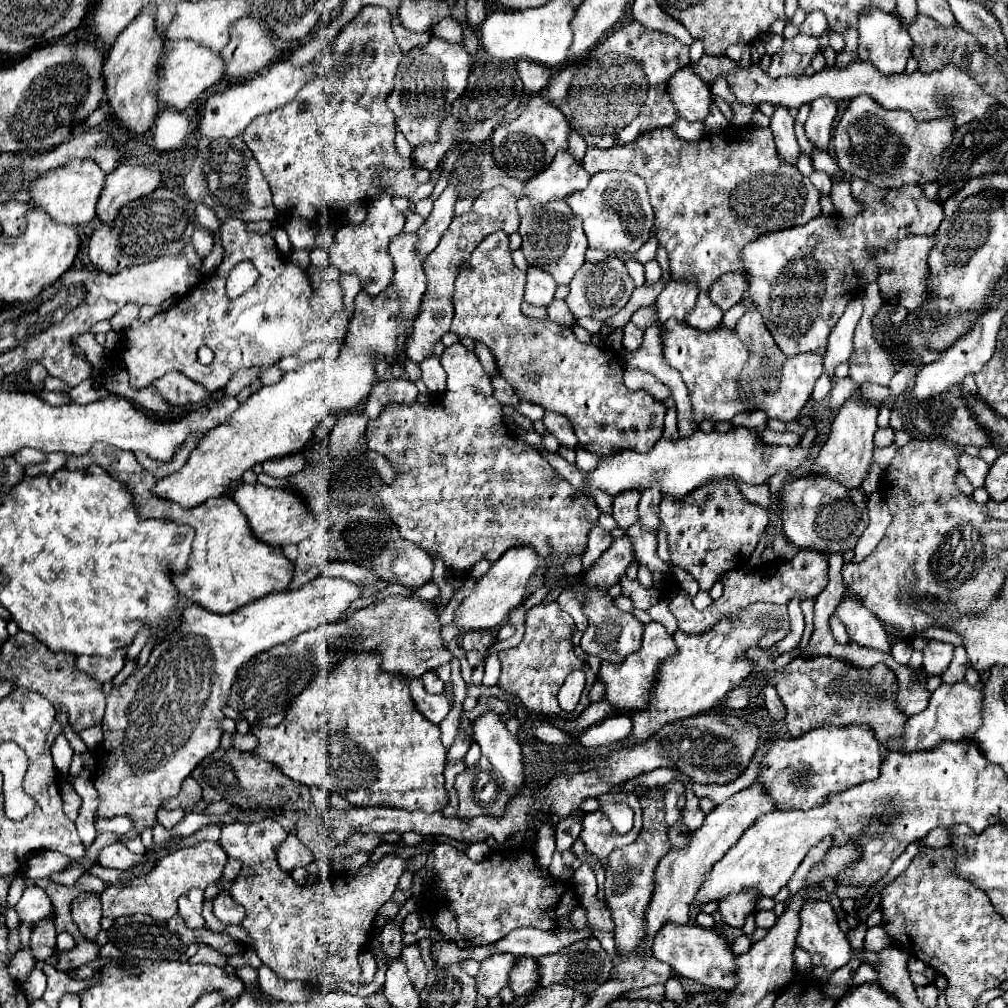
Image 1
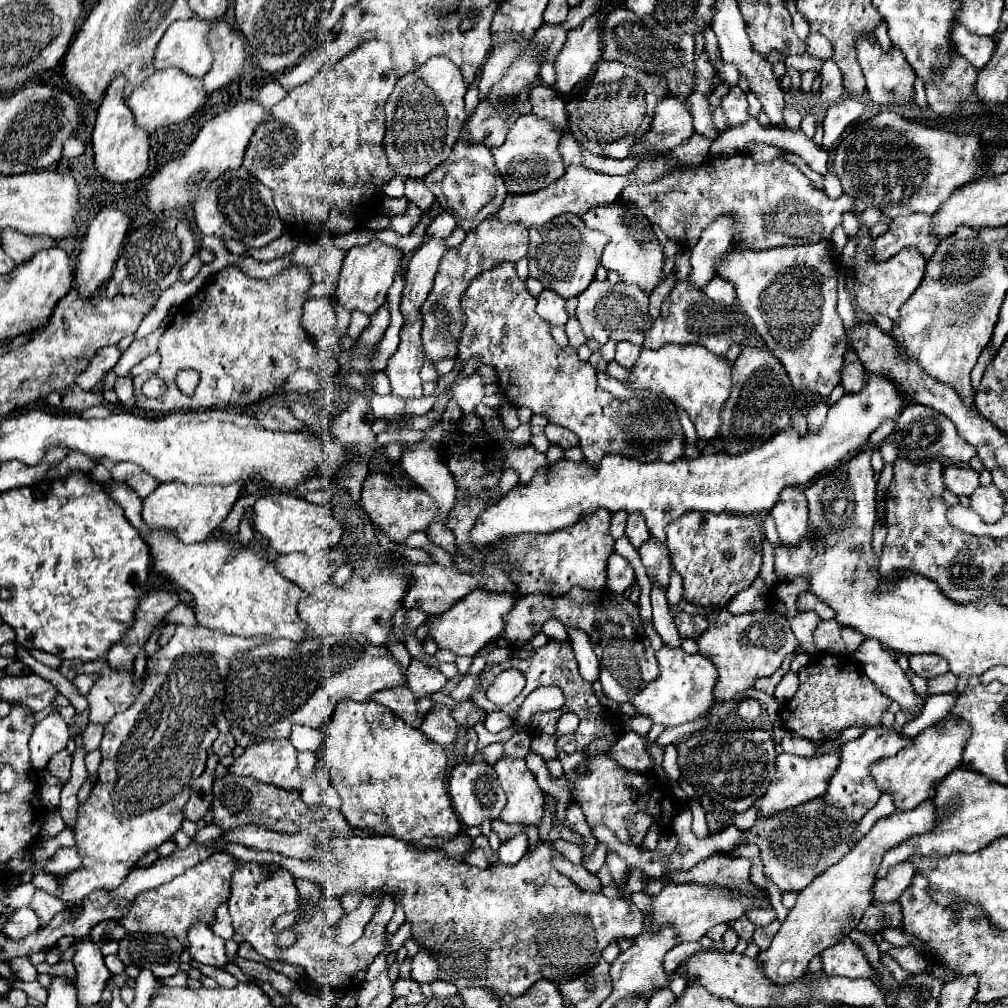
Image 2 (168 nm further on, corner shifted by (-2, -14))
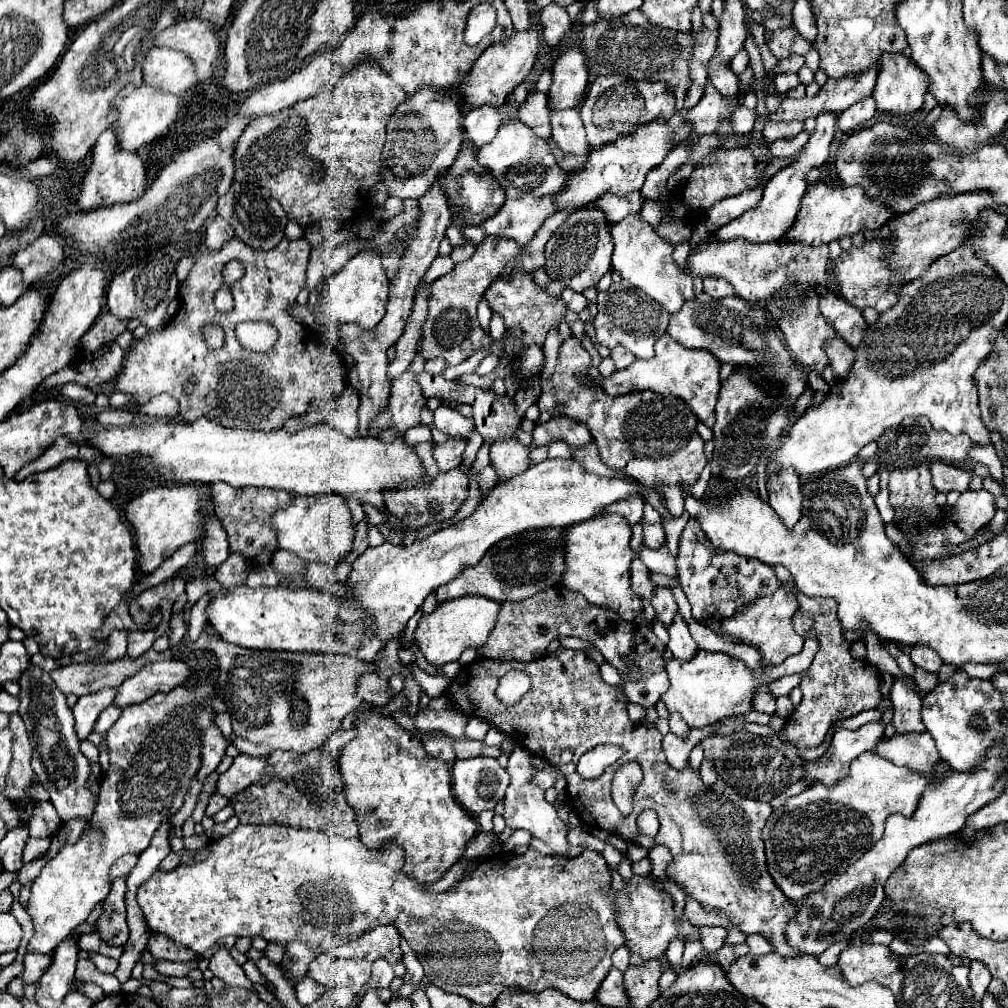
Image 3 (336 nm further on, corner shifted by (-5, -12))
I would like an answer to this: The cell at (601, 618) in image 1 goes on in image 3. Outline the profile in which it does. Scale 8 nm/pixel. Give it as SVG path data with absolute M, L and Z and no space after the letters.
M563 585L545 589L543 593L535 593L529 599L511 603L503 603L503 611L499 613L499 621L495 629L489 633L487 645L483 647L485 657L501 661L501 659L519 659L519 661L533 661L545 655L545 649L553 639L559 635L581 637L593 643L621 675L623 679L623 693L629 701L639 703L643 707L655 705L661 695L669 689L669 679L665 673L665 661L661 657L665 645L653 635L647 627L645 615L641 613L635 621L623 621L619 613L597 607L585 601L583 595L569 591Z

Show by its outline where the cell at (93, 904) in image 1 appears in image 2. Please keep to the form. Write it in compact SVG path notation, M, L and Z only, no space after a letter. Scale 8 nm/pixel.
M90 937L78 939L74 943L74 967L76 967L76 991L78 991L78 1007L96 1005L100 1001L102 989L110 977L108 967L104 965L104 957L96 943Z

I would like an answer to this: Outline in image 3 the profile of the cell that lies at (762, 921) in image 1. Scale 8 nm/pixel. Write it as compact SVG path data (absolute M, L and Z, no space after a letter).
M755 933L755 935L749 935L747 941L745 941L751 949L751 955L765 955L765 953L771 953L773 951L773 945L771 941L767 941L767 937Z

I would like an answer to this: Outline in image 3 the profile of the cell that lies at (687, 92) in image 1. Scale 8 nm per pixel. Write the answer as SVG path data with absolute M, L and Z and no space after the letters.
M659 117L647 125L641 125L633 135L621 137L615 143L603 145L599 149L591 149L587 165L583 171L569 175L565 189L561 195L557 195L555 205L557 209L567 209L567 207L583 207L603 193L613 193L613 195L627 195L631 191L639 191L645 175L649 169L657 167L663 163L667 153L673 149L673 129L669 127L667 119Z

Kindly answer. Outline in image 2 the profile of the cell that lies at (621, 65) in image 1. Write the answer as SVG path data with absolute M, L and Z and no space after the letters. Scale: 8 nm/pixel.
M602 61L596 67L592 79L588 81L584 95L580 99L572 99L566 103L572 135L586 151L610 159L626 159L628 147L632 147L632 143L636 143L636 139L640 139L640 135L648 131L654 107L666 95L668 91L664 87L664 79L640 73L618 63Z

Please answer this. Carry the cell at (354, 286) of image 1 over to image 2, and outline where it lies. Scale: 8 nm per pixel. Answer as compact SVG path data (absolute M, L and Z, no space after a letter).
M352 311L352 321L350 321L350 327L348 327L346 335L352 337L352 339L358 339L360 333L362 333L368 325L370 325L370 321L368 321L368 317L366 317L364 313L360 313L360 311Z

